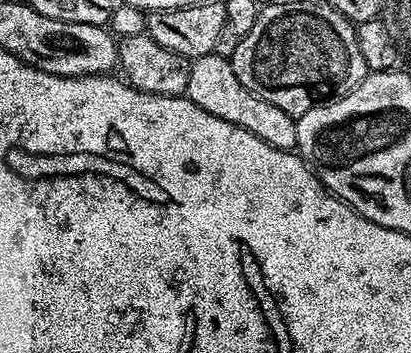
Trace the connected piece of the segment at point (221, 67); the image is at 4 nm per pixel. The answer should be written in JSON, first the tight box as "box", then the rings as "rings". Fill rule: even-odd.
{"box":[185,52,297,152],"rings":[[[219,52],[206,54],[191,62],[189,84],[185,95],[188,100],[197,104],[197,108],[205,108],[205,112],[209,112],[209,116],[221,116],[221,120],[229,120],[229,124],[237,124],[237,128],[249,132],[251,137],[265,140],[265,144],[272,146],[277,152],[294,151],[297,147],[296,119],[291,118],[285,112],[281,112],[281,108],[273,108],[273,104],[261,100],[261,96],[249,92],[249,88],[245,88],[245,84],[241,84],[241,80],[237,80],[237,72],[233,72],[230,57],[223,55],[222,58],[221,54]]]}

